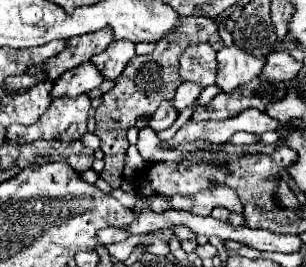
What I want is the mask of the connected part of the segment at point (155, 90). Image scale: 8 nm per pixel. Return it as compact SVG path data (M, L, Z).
M182 17L180 29L172 33L172 37L164 37L164 41L156 43L156 49L150 55L136 55L126 65L124 73L116 81L116 85L102 95L102 103L96 107L96 135L100 137L100 149L104 151L104 171L100 173L114 189L122 183L122 169L124 169L124 155L128 149L126 131L136 123L140 115L152 115L162 101L174 99L176 89L182 85L178 75L178 59L180 53L194 43L210 43L215 51L223 47L219 36L218 25L208 17Z

